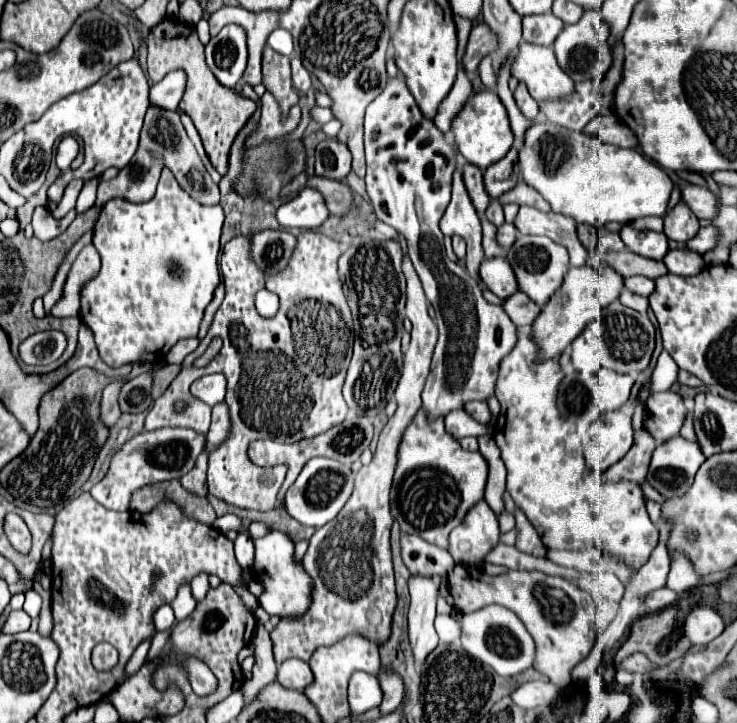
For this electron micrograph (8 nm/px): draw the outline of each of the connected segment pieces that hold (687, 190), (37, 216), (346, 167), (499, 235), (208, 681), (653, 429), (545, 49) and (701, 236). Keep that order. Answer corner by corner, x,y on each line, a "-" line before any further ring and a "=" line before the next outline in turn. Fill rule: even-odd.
680,184
682,202
696,214
696,218
716,218
716,198
708,188
692,186
692,184
=
38,206
38,208
34,210
34,218
32,218
34,236
36,236
38,240
42,240
42,242
52,240
52,238
56,238
58,234
62,234
62,232
66,230
68,220
70,220
70,218
64,218
64,220
58,222
58,220
52,218
52,214
50,214
44,206
=
330,138
316,146
314,174
330,180
344,180
350,172
350,162
352,162
352,154
348,146
=
502,224
496,232
496,242
502,246
502,248
508,248
512,246
512,242
516,240
516,228
512,224
=
196,658
188,660
188,674
190,674
192,690
198,696
208,696
208,694
216,692
218,680
216,680
216,676
210,670
206,670
206,666
200,660
196,660
=
674,390
652,392
644,400
644,428
650,432
656,444
678,436
686,414
688,410
684,406
684,398
=
520,42
510,64
510,76
524,82
534,100
562,98
574,86
572,78
560,70
552,46
530,42
=
706,226
706,228
700,228
700,232
696,234
696,238
692,238
686,248
692,250
692,252
698,252
698,254
706,254
708,250
714,250
718,246
718,228
716,226

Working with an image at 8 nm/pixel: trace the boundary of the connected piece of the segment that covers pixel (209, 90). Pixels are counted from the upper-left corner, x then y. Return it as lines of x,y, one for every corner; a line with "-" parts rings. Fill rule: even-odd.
166,18
156,28
152,28
148,36
148,76
156,84
172,70
184,70
188,78
186,80
188,88
184,88
184,96
178,108
184,110
194,120
194,126
200,132
210,162
222,176
226,176
230,146
236,140
238,132
248,122
248,118
256,112
256,104
252,104
252,100
244,96
234,94
234,90
220,86
220,82
216,82
214,74
208,72
208,66
204,62
204,46
200,44
196,30
192,26
184,26
178,20

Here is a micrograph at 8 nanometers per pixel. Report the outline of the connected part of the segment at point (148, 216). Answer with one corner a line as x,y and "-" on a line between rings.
162,170
156,196
144,204
110,200
94,224
94,246
102,258
100,272
80,292
80,320
94,334
100,358
118,368
132,362
158,362
184,338
198,334
206,306
220,282
218,250
224,212
220,206
204,206
192,200
176,182
172,172

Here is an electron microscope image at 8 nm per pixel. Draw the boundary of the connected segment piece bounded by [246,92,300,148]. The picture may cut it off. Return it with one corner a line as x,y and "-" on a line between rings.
266,92
260,98
260,102
262,102
260,124
258,124
258,130
254,132
254,136
246,140
246,148
256,146
266,138
278,138
278,136
290,134
300,122
300,106
292,106
288,116
282,116
280,106
278,106
276,98
270,92

